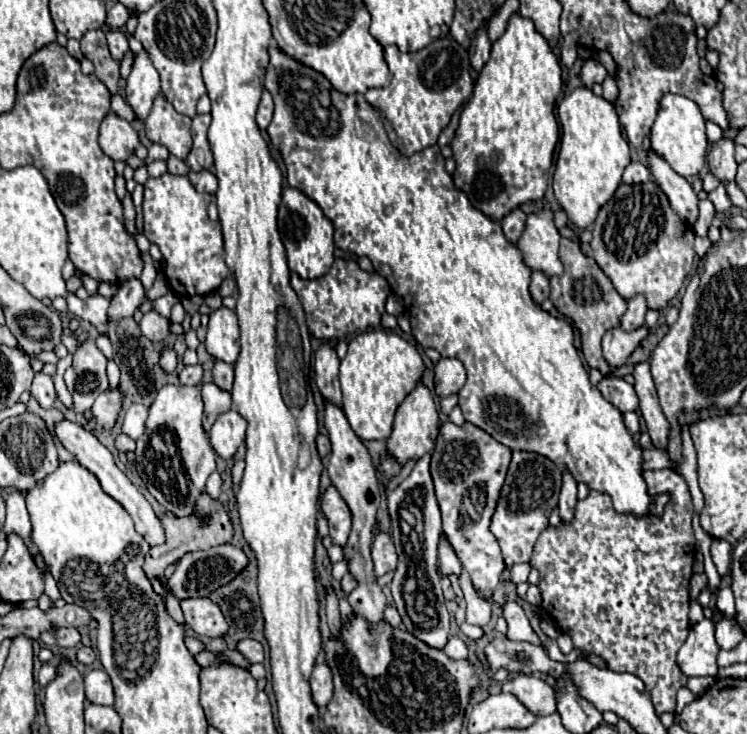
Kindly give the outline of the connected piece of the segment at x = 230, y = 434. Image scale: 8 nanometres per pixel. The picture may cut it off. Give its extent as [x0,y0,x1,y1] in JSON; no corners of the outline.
[210,410,248,458]

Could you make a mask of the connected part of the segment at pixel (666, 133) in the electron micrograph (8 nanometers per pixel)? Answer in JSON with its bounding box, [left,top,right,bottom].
[652,94,708,176]

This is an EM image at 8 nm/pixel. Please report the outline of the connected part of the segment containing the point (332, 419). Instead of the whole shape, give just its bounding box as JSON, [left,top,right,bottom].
[324,402,386,626]

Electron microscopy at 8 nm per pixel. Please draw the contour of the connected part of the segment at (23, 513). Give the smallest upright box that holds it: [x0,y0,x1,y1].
[4,490,38,556]

